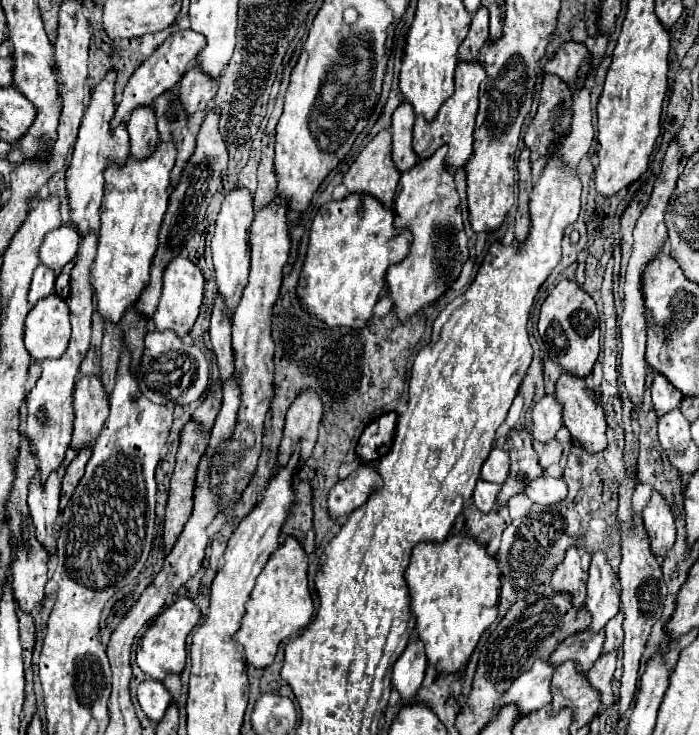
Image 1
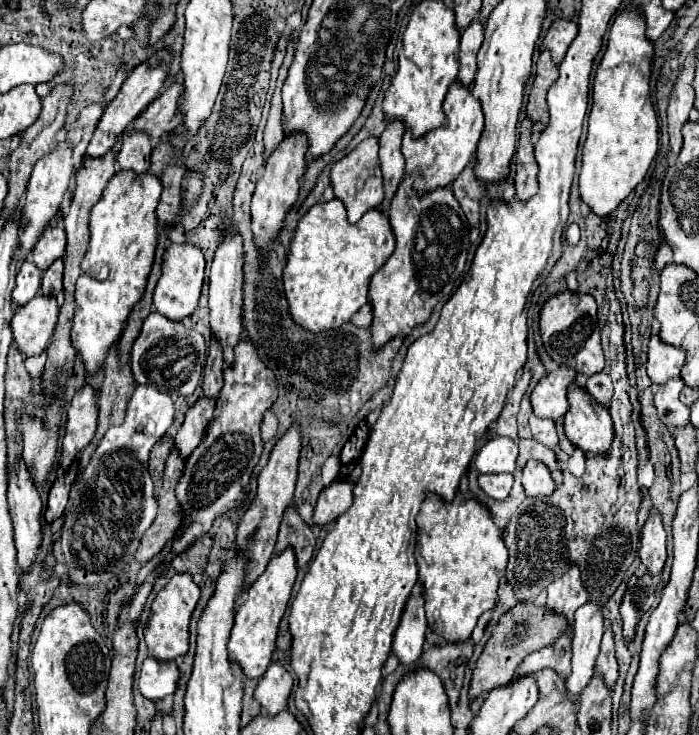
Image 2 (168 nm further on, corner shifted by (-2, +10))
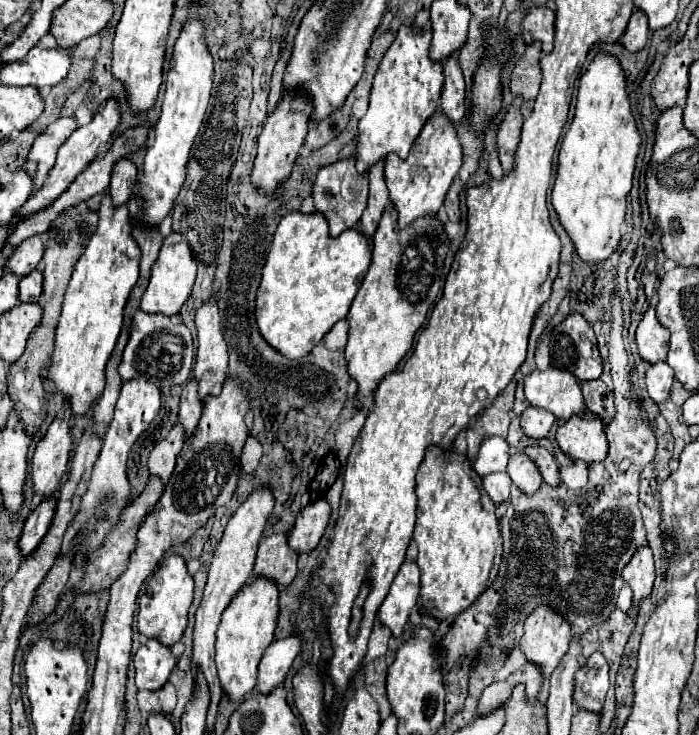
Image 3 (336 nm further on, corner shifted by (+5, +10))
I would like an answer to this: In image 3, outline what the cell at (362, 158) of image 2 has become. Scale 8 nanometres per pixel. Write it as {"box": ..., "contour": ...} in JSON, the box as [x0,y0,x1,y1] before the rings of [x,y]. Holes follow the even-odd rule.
{"box":[314,156,369,236],"contour":[[[354,156],[338,160],[334,164],[324,166],[314,182],[314,206],[318,212],[326,214],[326,220],[330,224],[330,234],[338,236],[348,228],[354,228],[360,222],[360,216],[367,206],[369,193],[368,171],[359,173],[356,169]]]}

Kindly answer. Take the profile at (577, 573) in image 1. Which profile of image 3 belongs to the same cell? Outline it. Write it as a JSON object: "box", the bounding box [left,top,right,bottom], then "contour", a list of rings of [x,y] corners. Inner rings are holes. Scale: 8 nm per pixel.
{"box":[520,604,570,702],"contour":[[[540,604],[538,608],[534,608],[526,622],[524,622],[524,636],[520,640],[520,650],[526,654],[526,658],[534,664],[538,664],[542,668],[542,676],[544,676],[544,686],[538,694],[540,702],[546,702],[548,698],[548,678],[554,672],[554,668],[560,664],[562,656],[568,652],[568,642],[570,642],[570,622],[566,620],[564,614],[560,614],[552,604]]]}

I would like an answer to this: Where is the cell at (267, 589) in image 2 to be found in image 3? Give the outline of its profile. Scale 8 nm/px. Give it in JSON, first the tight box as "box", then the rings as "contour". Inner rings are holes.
{"box":[216,576,278,700],"contour":[[[260,576],[232,598],[230,606],[224,610],[220,628],[216,632],[216,668],[222,688],[232,700],[242,700],[250,690],[254,690],[258,680],[258,664],[264,650],[274,640],[278,620],[278,586],[272,578]]]}

